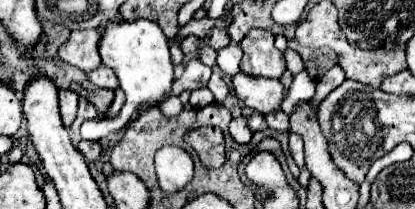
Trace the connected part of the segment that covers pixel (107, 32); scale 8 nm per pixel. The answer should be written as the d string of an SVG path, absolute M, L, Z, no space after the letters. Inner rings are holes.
M148 19L108 21L98 43L98 53L100 53L102 65L108 65L116 73L120 81L120 89L126 91L126 103L120 109L120 113L112 119L96 118L84 121L80 133L82 139L86 141L102 141L104 137L108 137L108 133L114 133L126 127L140 103L162 99L172 89L172 81L174 81L174 67L170 61L168 39L154 21L148 21Z

